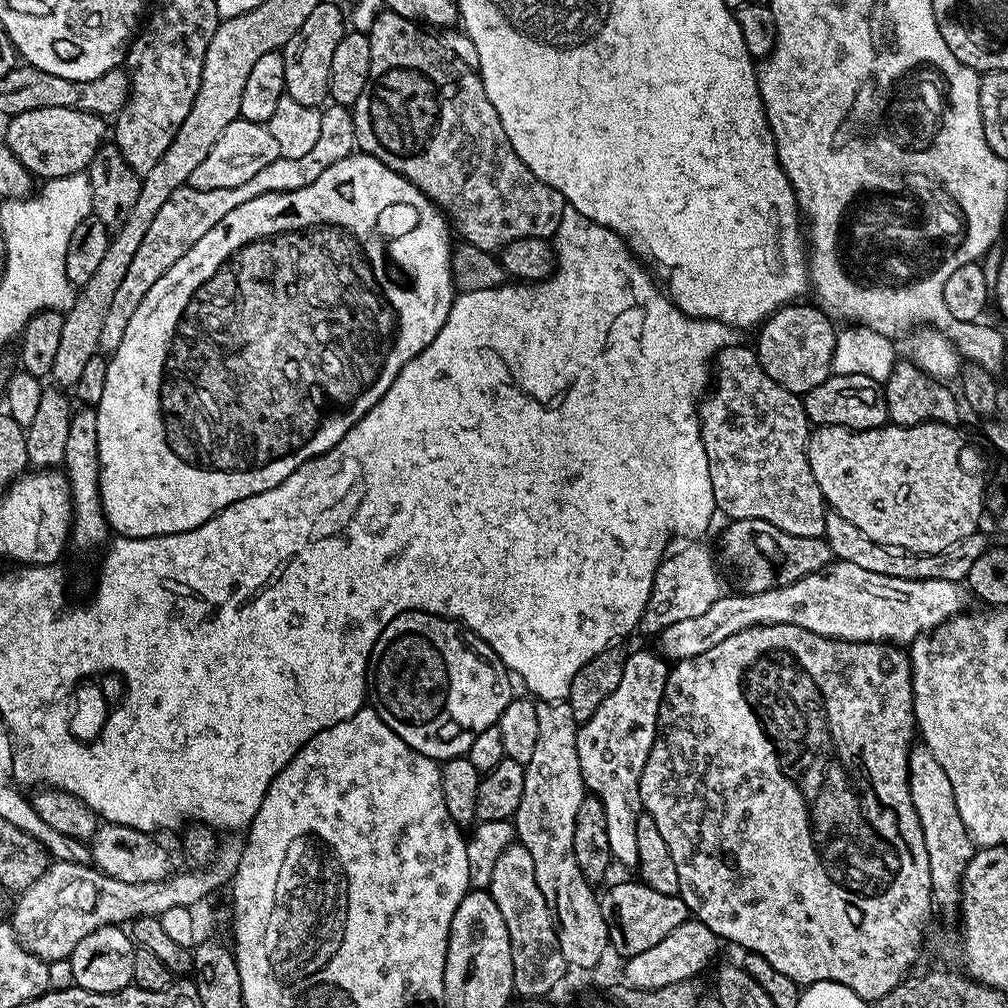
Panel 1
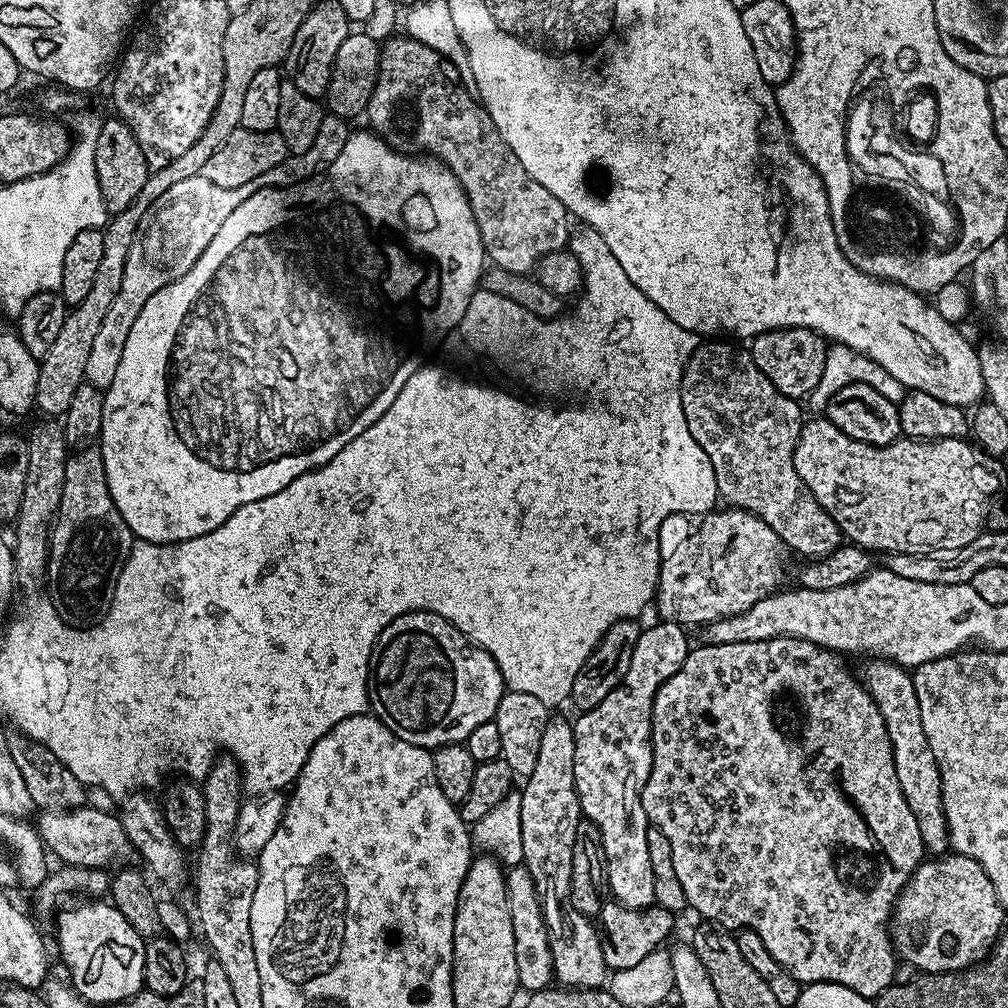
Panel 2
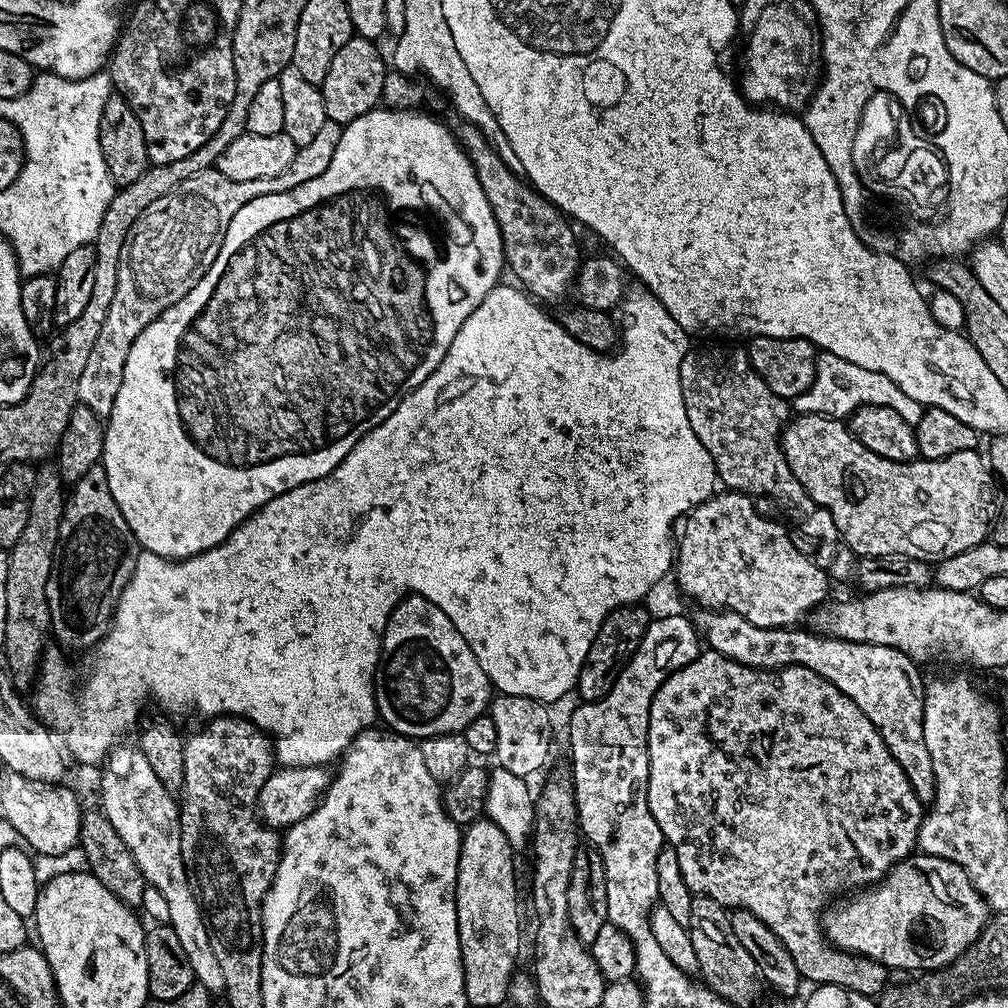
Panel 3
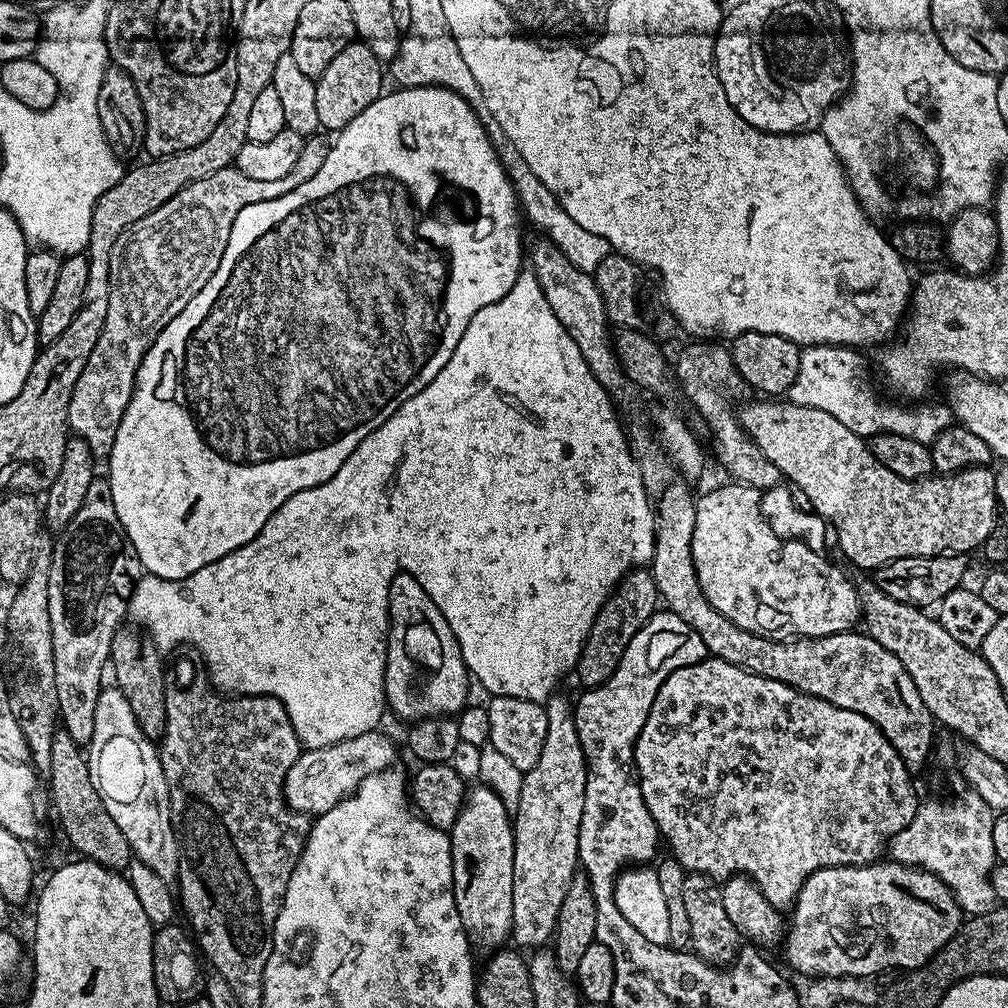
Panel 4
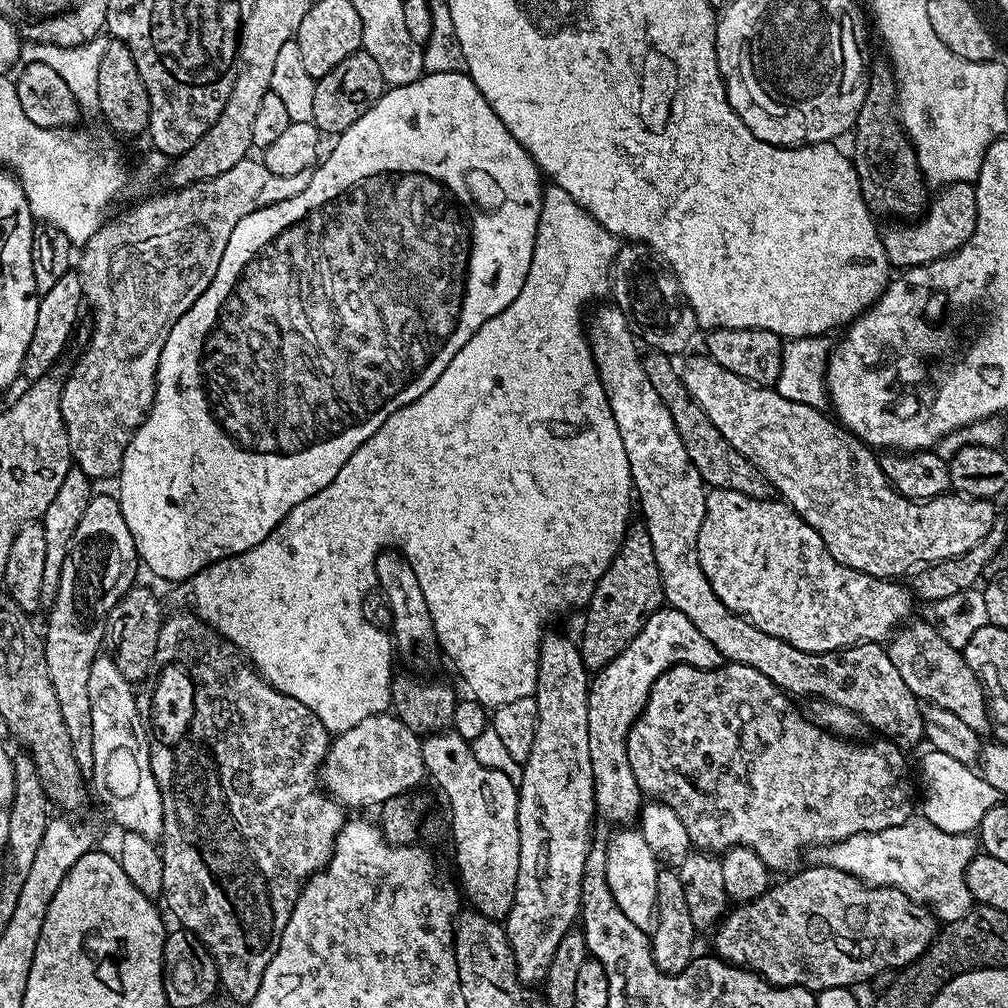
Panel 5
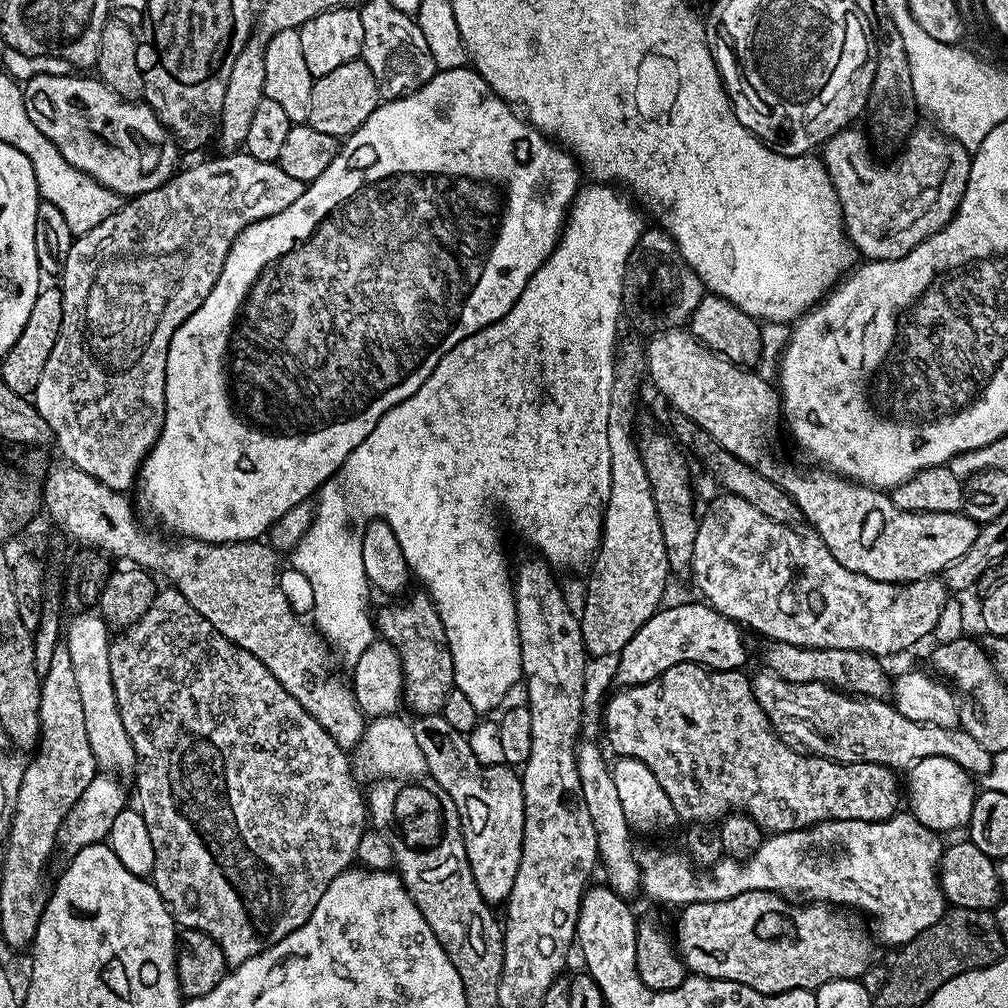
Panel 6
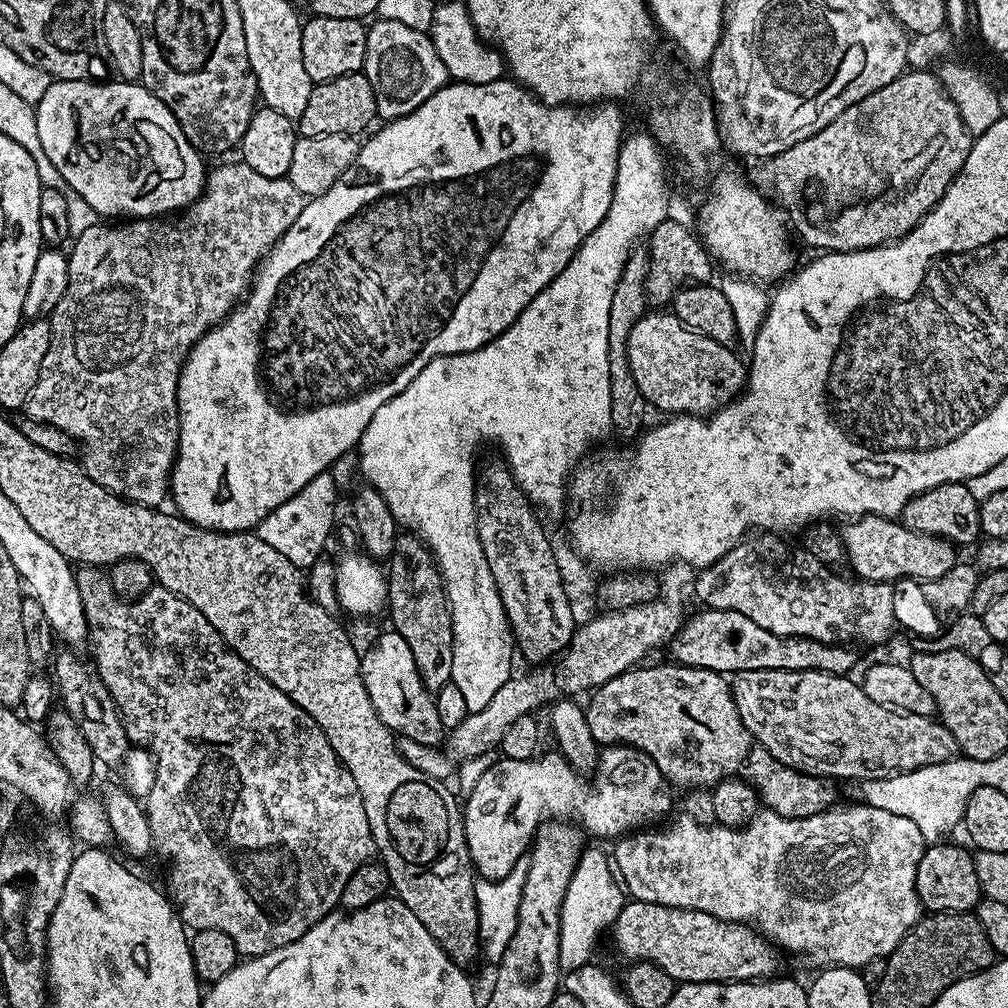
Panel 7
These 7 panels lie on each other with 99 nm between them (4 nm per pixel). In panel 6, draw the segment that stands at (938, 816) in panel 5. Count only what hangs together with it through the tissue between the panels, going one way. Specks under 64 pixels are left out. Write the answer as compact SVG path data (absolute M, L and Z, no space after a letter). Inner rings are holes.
M934 755L920 759L908 770L908 776L910 794L908 796L907 793L906 802L909 802L910 814L916 821L937 834L958 829L961 831L967 827L978 792L974 790L973 777L964 768L953 759Z

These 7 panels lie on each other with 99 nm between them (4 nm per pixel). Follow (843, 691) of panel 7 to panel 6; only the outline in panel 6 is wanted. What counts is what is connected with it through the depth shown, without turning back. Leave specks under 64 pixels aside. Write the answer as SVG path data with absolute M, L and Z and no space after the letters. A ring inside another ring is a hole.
M770 671L751 677L752 693L768 716L773 732L805 753L835 760L837 764L881 764L893 770L909 770L920 759L938 755L950 758L969 774L992 769L993 753L986 750L963 727L943 728L902 718L887 699L853 696L830 684L790 682Z

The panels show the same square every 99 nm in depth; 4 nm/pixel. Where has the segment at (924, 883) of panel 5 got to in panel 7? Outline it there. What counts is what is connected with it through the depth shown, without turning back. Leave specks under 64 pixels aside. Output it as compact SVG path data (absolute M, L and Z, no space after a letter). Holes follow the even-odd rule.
M863 802L848 804L845 808L840 807L833 806L824 812L791 818L771 810L760 810L743 827L728 827L719 823L699 825L694 818L680 814L677 815L677 820L669 819L667 821L669 824L665 828L652 826L647 830L636 830L631 835L625 834L619 837L615 841L616 849L611 849L610 856L627 895L633 900L654 902L667 908L702 910L706 914L714 914L714 918L752 925L769 944L775 946L781 953L793 952L796 956L805 956L810 963L820 964L819 966L839 966L859 970L872 958L886 958L891 954L898 946L898 942L902 942L904 935L920 921L922 909L916 893L916 870L924 853L926 841L918 830L918 826L914 826L910 818L902 818L902 814L890 814L890 810L875 808Z

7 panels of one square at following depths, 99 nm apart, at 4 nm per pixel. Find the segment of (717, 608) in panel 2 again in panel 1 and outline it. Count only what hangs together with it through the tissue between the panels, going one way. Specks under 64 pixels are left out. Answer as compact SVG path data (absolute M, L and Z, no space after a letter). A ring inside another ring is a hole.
M700 542L685 543L688 544L685 548L678 549L676 553L673 551L661 560L654 574L654 586L646 602L646 610L642 610L639 626L641 633L655 637L666 630L666 626L674 626L674 622L683 622L685 618L695 618L718 602L722 588L720 576L716 573L716 560L706 545L696 543Z

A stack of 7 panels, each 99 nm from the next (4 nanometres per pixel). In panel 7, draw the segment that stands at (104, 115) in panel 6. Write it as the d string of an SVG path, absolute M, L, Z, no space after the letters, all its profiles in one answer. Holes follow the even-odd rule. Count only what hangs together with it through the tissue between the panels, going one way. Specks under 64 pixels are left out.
M53 79L51 86L43 94L40 101L34 107L36 121L38 122L38 142L42 142L42 150L46 150L46 158L62 174L65 185L71 191L76 192L95 210L100 218L164 218L169 214L179 213L181 210L193 204L204 190L206 179L205 157L197 152L196 147L182 134L182 126L178 126L178 118L156 97L149 88L139 82L93 82L90 80L57 80Z

